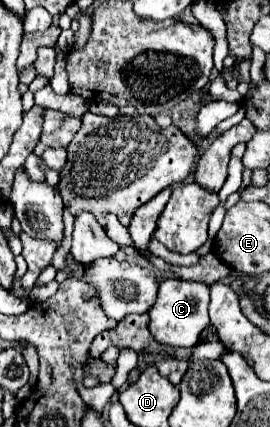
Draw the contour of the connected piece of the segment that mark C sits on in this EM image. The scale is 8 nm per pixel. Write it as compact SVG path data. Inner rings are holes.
M168 278L160 284L158 300L150 308L150 334L156 342L168 344L174 348L190 348L198 344L200 332L208 326L208 286L202 282Z

